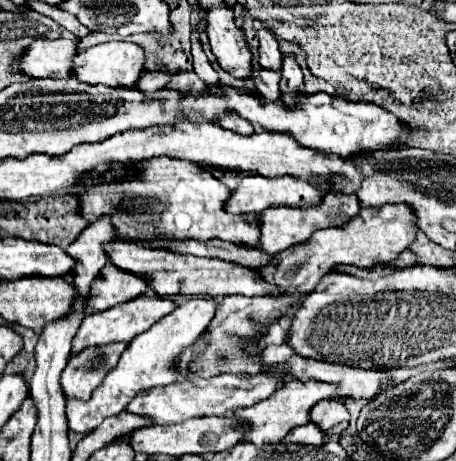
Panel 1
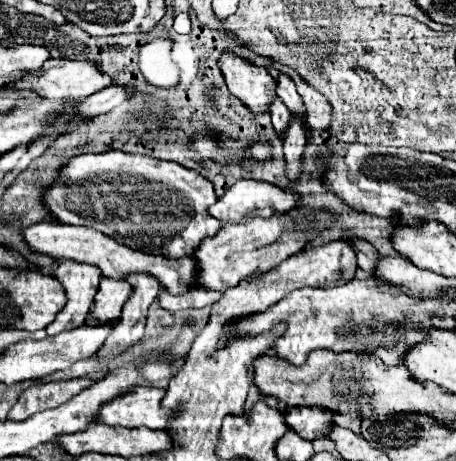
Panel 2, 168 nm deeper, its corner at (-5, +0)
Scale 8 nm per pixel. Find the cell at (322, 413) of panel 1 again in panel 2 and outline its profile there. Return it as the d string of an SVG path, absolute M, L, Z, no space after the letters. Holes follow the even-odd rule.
M316 406L312 408L288 408L286 410L286 422L292 426L294 432L302 434L306 440L314 438L328 438L334 428L334 416L332 410L320 410Z

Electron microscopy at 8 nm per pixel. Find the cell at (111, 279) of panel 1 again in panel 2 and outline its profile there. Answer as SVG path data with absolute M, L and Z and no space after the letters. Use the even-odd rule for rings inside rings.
M100 278L100 288L94 296L88 322L112 322L112 318L118 320L122 306L132 296L132 292L134 288L126 280Z

